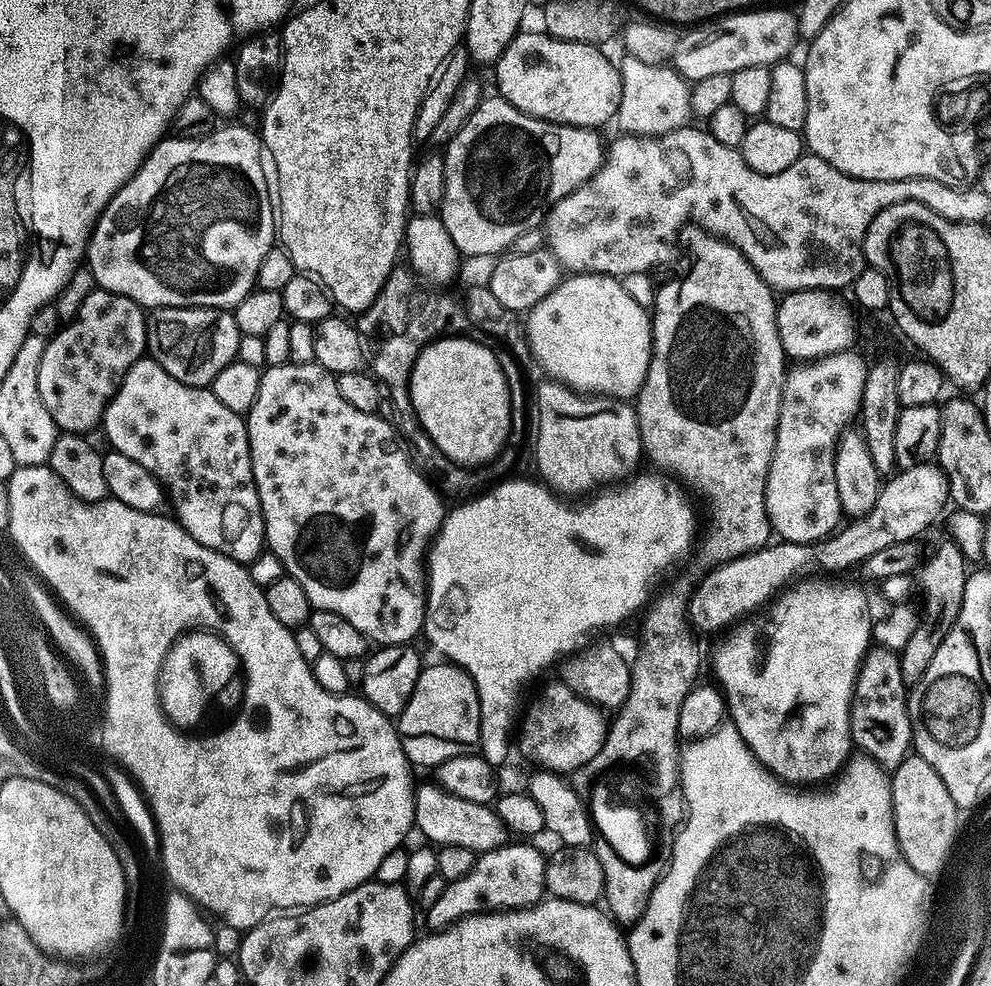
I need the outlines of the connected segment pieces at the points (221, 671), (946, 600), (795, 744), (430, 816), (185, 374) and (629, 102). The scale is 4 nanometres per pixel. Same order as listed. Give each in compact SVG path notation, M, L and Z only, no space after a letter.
M212 632L208 636L192 636L186 638L178 644L178 648L172 652L170 660L166 662L166 672L164 672L164 698L166 702L156 702L160 716L164 718L164 724L174 732L174 734L188 734L188 732L176 732L180 726L192 724L208 696L214 690L248 690L250 688L250 676L248 676L248 666L238 648L232 644L232 640L224 632Z
M944 538L944 541L928 557L926 555L923 557L918 568L919 572L918 592L924 595L925 613L923 612L921 622L914 630L914 634L910 634L909 642L898 654L902 678L909 685L916 684L922 678L922 674L926 674L926 666L930 666L934 654L938 654L938 646L942 646L950 626L954 626L958 618L958 610L962 606L964 587L968 581L966 561L951 538Z
M804 588L796 592L786 602L786 610L777 607L774 612L776 625L768 636L768 649L764 652L764 661L760 664L760 648L756 640L748 632L742 632L732 637L716 654L716 676L720 679L719 687L726 701L726 712L731 723L735 724L738 734L746 742L746 746L761 767L771 773L777 781L785 780L788 784L816 784L819 780L828 780L835 777L847 765L850 753L853 751L852 727L852 691L856 688L856 676L860 673L860 666L864 659L864 653L873 643L872 628L874 616L868 613L868 596L860 590L840 590L838 588Z
M429 782L415 789L416 822L418 832L425 836L432 846L445 844L448 848L465 848L471 854L493 852L505 842L506 829L500 823L500 817L487 804L466 802L457 796L451 796L445 788L435 782Z
M154 308L146 316L146 352L151 359L186 386L207 388L218 378L218 370L236 359L241 333L231 311L222 308Z
M625 55L623 57L623 62L619 63L619 70L620 70L620 80L623 86L622 94L620 95L620 102L619 102L619 110L616 115L616 123L618 122L620 126L620 132L624 133L625 135L632 135L632 136L660 136L666 133L673 132L676 129L685 128L687 127L692 120L692 98L691 98L691 87L689 83L684 79L683 76L680 75L678 71L675 69L668 67L667 65L660 65L660 66L651 66L647 65L646 62L641 62L638 58L634 58L630 55Z

